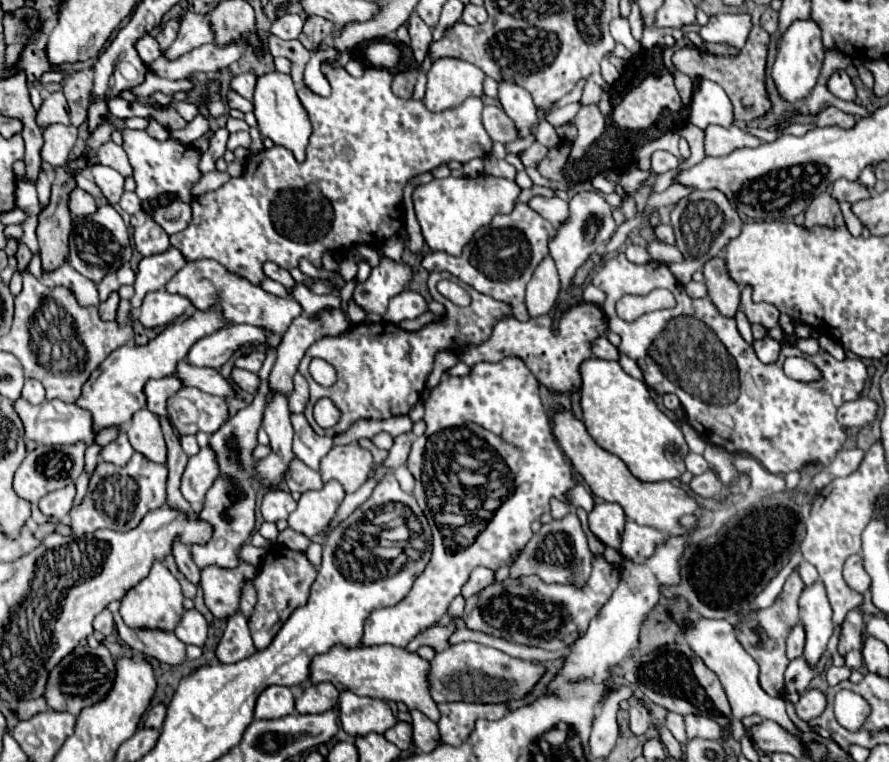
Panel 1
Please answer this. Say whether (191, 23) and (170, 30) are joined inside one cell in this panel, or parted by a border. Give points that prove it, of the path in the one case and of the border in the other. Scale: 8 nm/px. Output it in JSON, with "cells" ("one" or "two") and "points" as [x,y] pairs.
{"cells":"two","points":[[163,51],[166,51],[166,48],[168,48],[168,46],[172,44],[172,42],[174,42],[174,40],[177,38],[180,20]]}

